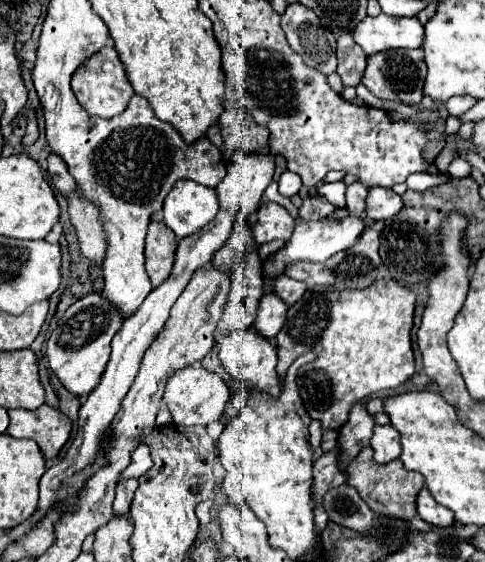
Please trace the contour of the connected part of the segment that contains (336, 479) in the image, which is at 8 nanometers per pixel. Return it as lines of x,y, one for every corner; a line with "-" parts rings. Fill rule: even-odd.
338,448
332,450
332,452
322,454
322,456
314,462
312,496
314,496
314,502
316,502
316,504
322,504
322,502
324,502
322,496
324,496
328,490
332,490
332,488
336,488
336,486
340,486
340,484
346,482
344,474
342,474
342,472
338,470
338,466
336,466
336,456
338,456

